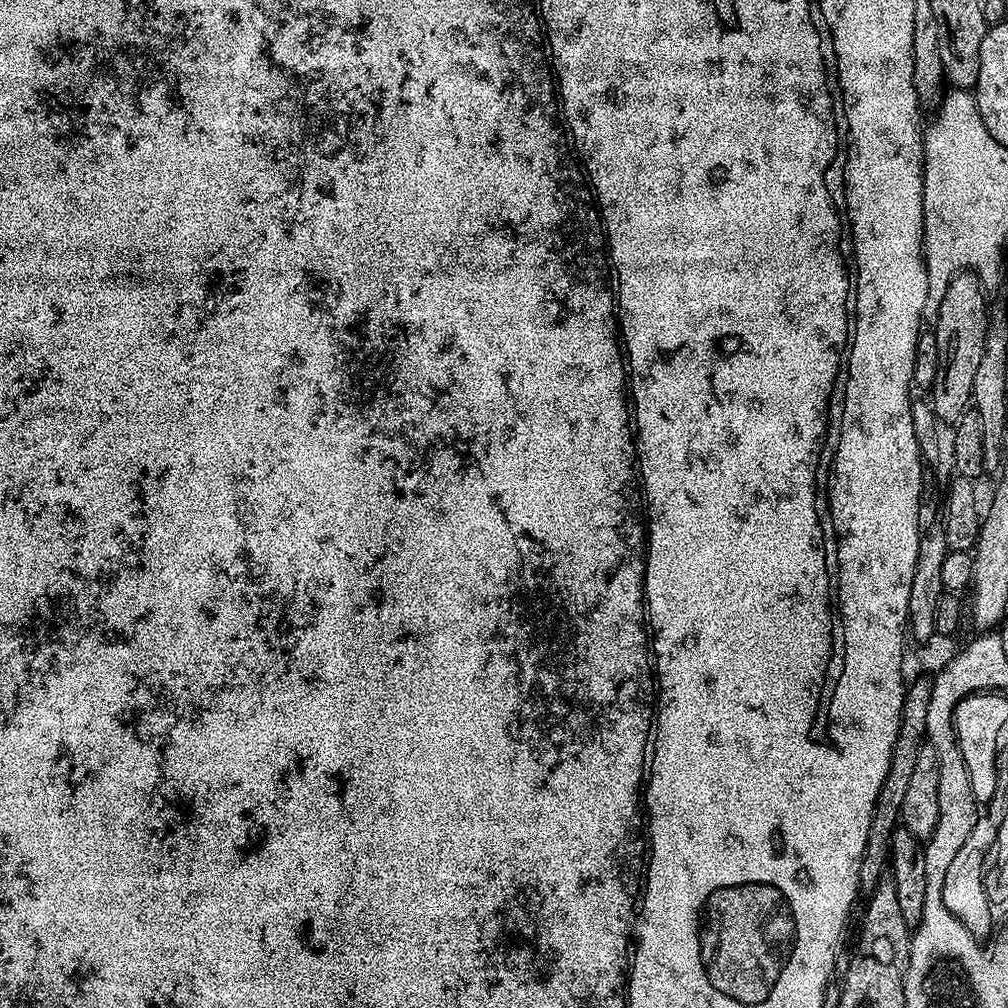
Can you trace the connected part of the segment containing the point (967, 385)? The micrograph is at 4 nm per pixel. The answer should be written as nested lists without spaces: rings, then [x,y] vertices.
[[[959,272],[942,294],[942,306],[938,306],[938,314],[934,318],[934,333],[937,338],[938,366],[937,376],[930,389],[930,401],[936,419],[941,425],[955,426],[957,422],[969,411],[974,390],[974,374],[981,363],[983,347],[986,344],[986,332],[989,320],[990,300],[984,297],[986,289],[980,283],[980,277],[975,272]]]

